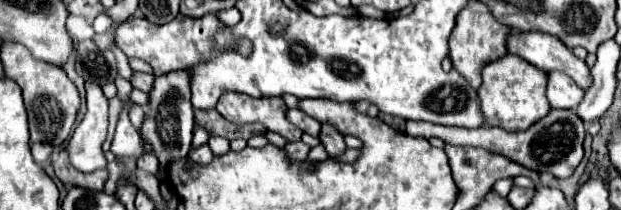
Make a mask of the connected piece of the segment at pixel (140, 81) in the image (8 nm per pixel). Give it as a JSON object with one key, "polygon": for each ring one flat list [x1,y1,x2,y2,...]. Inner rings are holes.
{"polygon":[[133,71,133,77,131,77,129,81,131,81,131,85,133,85,135,89,141,89,141,91,151,91,151,87,153,87,153,79,155,79,153,75]]}

